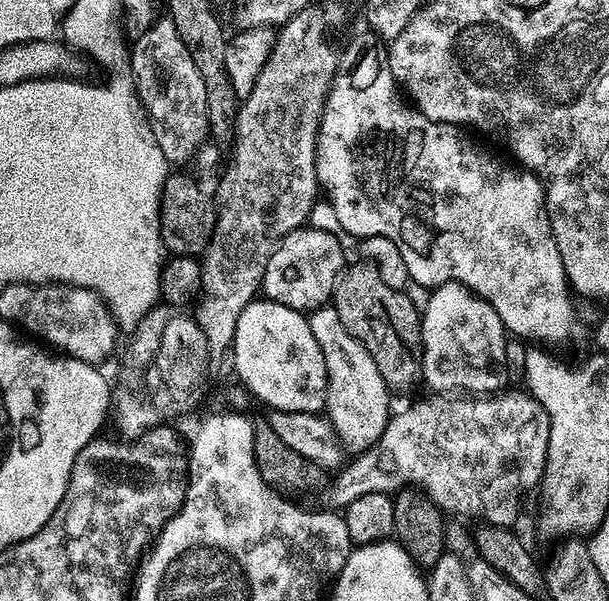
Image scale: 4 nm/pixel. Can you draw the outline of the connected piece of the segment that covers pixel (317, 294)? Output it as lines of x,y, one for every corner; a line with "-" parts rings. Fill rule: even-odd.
312,227
294,229
295,237
287,241
287,245
280,242
271,253
269,263
265,267
261,293
266,300
276,301
290,309
310,311
330,302
332,280
325,278
322,272
315,273
315,269
327,269
333,265
340,270
345,264
344,254
331,257
331,245
327,245
327,236
319,237
319,230

